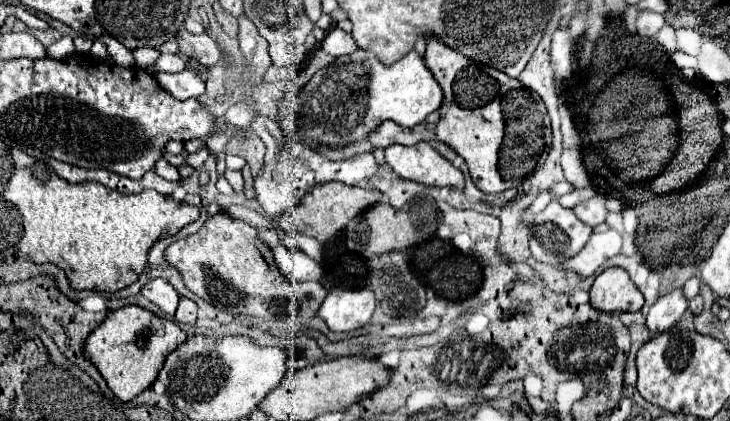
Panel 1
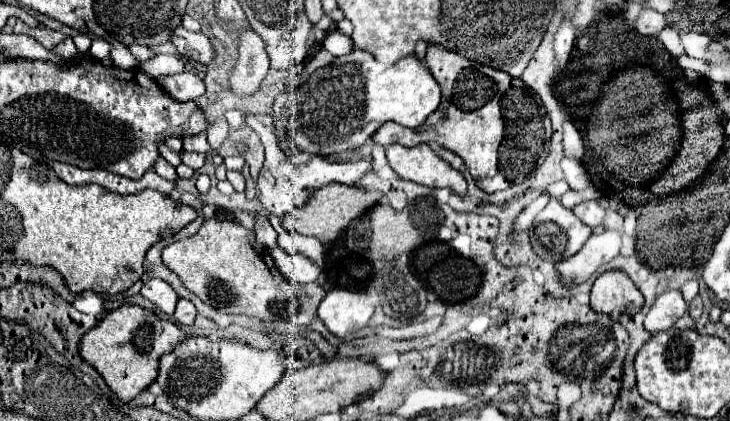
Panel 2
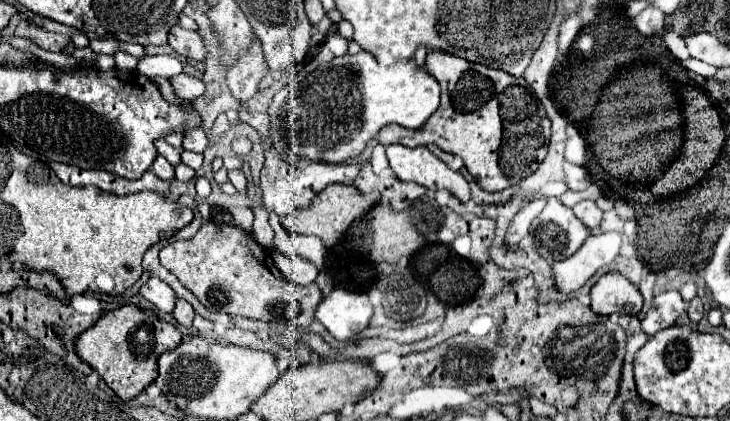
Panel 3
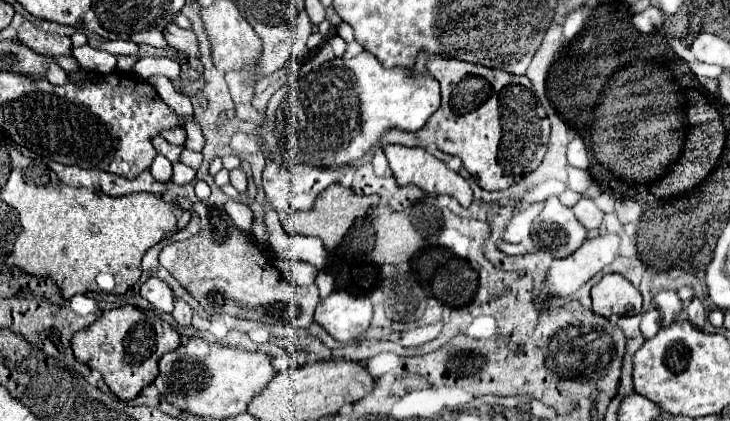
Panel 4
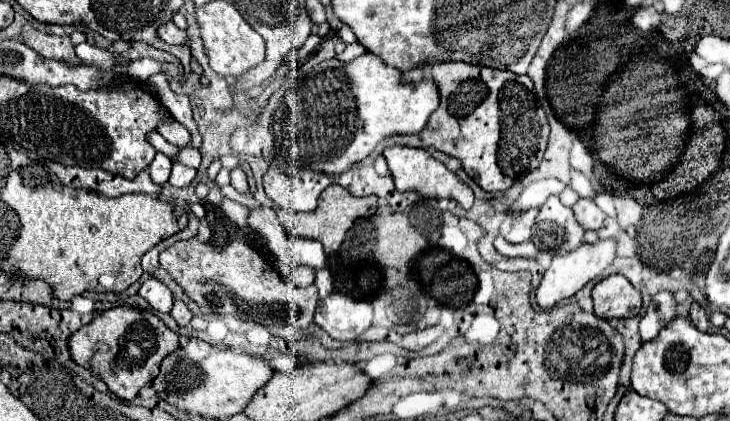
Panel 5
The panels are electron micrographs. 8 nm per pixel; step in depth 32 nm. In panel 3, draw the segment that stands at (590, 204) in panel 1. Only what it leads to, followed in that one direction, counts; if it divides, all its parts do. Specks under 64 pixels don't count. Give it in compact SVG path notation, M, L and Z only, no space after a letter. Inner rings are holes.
M582 200L572 210L574 210L576 218L580 218L580 222L586 224L586 228L590 228L590 230L598 228L602 222L602 216L604 216L604 212L592 200Z

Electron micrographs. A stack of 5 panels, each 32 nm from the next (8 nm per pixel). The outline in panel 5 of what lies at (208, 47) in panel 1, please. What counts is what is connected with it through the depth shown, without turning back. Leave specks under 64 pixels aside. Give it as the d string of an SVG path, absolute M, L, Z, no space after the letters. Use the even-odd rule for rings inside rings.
M168 22L168 24L162 24L160 28L158 28L158 38L160 40L164 40L166 44L182 44L182 42L186 42L188 40L188 34L186 34L186 30L180 30L180 28L176 28L172 22Z

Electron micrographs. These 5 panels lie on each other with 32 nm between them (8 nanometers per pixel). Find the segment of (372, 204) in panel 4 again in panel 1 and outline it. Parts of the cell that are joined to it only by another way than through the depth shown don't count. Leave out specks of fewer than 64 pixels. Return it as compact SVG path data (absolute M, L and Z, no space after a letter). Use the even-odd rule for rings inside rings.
M328 182L328 184L320 184L316 188L312 188L304 200L286 210L286 214L280 220L280 226L286 232L300 232L300 234L308 234L314 236L318 242L328 242L332 240L342 228L346 228L346 224L358 216L360 212L368 210L370 206L374 206L376 202L380 202L380 192L378 190L368 190L368 188L356 188L356 186L346 186L340 182Z

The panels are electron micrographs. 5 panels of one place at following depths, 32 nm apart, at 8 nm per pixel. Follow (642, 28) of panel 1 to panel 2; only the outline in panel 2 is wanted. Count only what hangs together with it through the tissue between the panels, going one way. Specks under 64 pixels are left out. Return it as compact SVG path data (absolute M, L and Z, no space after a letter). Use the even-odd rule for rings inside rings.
M644 8L636 22L634 22L634 28L642 34L642 36L656 36L662 28L666 26L666 20L664 20L664 14L652 10L652 8Z

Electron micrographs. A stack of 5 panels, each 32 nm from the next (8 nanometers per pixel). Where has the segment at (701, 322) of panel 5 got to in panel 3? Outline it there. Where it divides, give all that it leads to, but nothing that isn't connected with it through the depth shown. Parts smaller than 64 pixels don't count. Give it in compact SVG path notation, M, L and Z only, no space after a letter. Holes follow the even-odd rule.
M694 298L692 302L690 302L690 306L688 306L688 318L694 322L694 324L698 324L700 320L702 320L702 316L704 316L704 308L702 308L702 300L700 298Z

